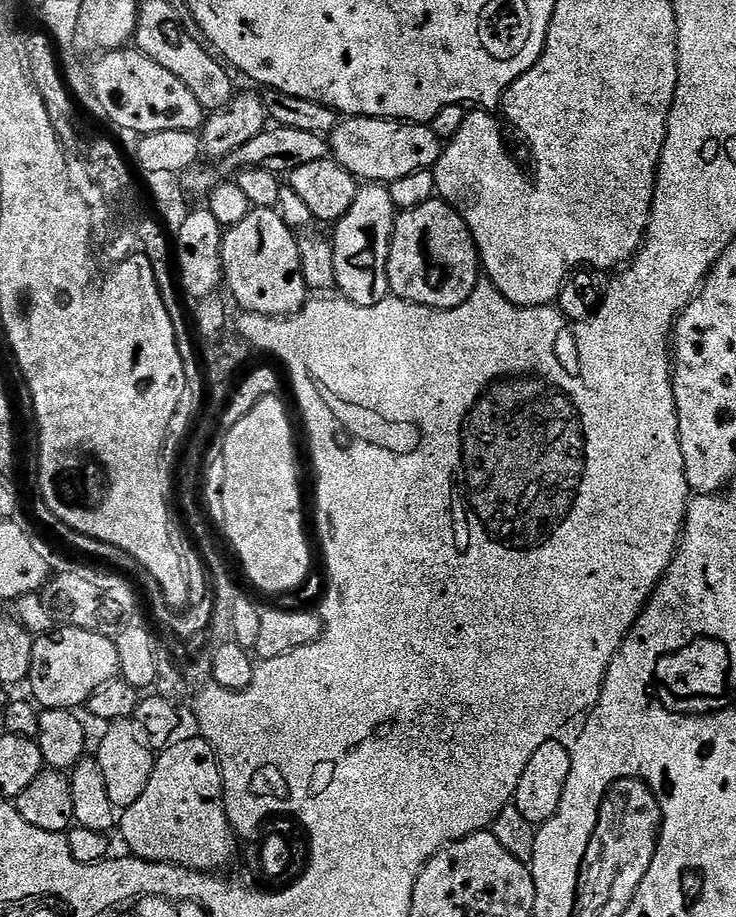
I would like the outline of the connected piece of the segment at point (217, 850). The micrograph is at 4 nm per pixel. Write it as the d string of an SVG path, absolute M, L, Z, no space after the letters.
M196 734L189 740L177 739L155 757L146 790L142 790L134 806L123 809L118 820L118 833L128 847L125 849L139 860L177 864L179 868L209 874L224 870L224 860L231 860L228 857L228 835L233 831L224 805L224 779L220 763L216 761L216 751Z

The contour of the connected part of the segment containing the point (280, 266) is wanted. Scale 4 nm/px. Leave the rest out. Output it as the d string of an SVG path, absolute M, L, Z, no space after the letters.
M253 208L238 226L227 229L222 242L223 283L244 312L259 316L292 316L310 299L302 278L298 236L282 222L276 208Z

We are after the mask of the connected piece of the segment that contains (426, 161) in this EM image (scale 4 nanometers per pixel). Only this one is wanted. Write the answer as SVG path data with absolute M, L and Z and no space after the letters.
M353 116L337 123L330 137L330 156L360 182L389 185L418 170L436 167L442 141L428 124L410 124L402 120L379 120L376 116Z

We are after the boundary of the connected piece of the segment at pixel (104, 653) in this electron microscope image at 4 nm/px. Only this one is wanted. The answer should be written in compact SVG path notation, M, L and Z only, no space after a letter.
M60 626L35 637L33 661L26 684L32 687L31 699L41 709L76 710L79 704L80 707L87 705L90 694L94 694L98 686L117 679L119 674L118 646L113 637L81 628Z

